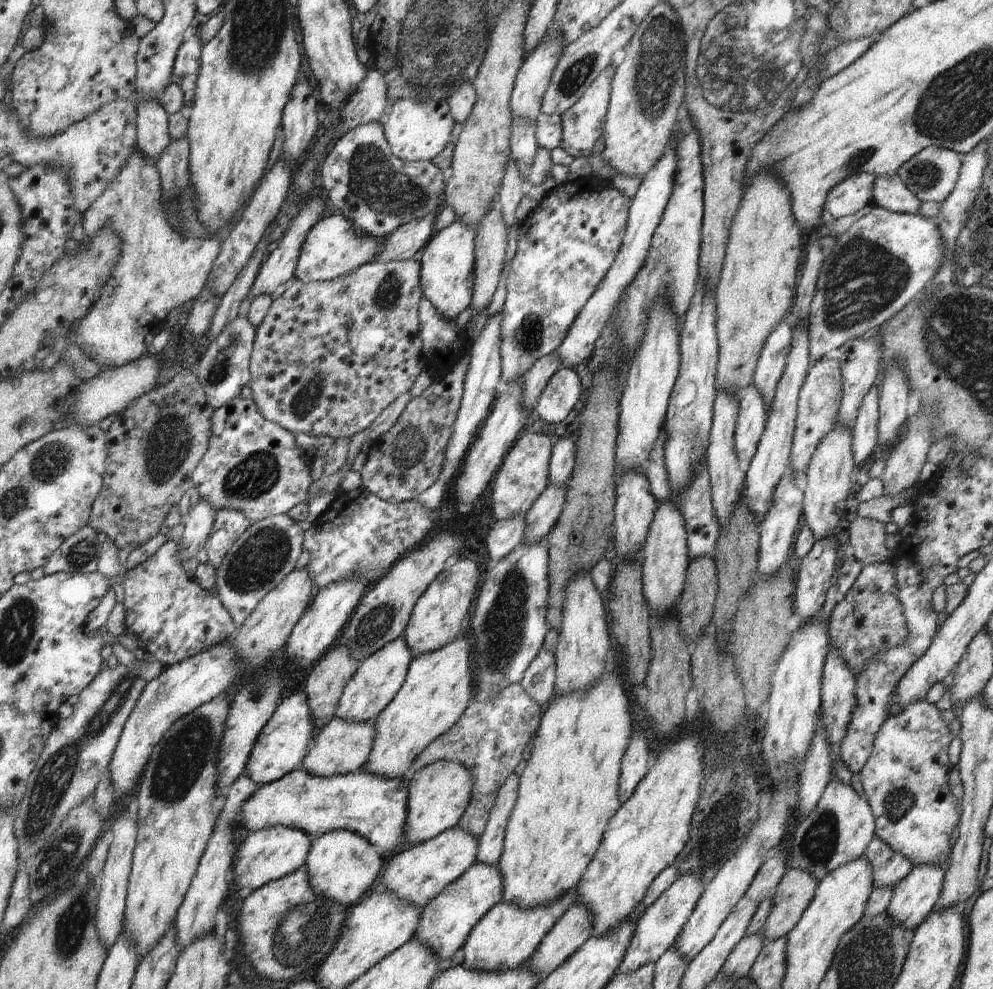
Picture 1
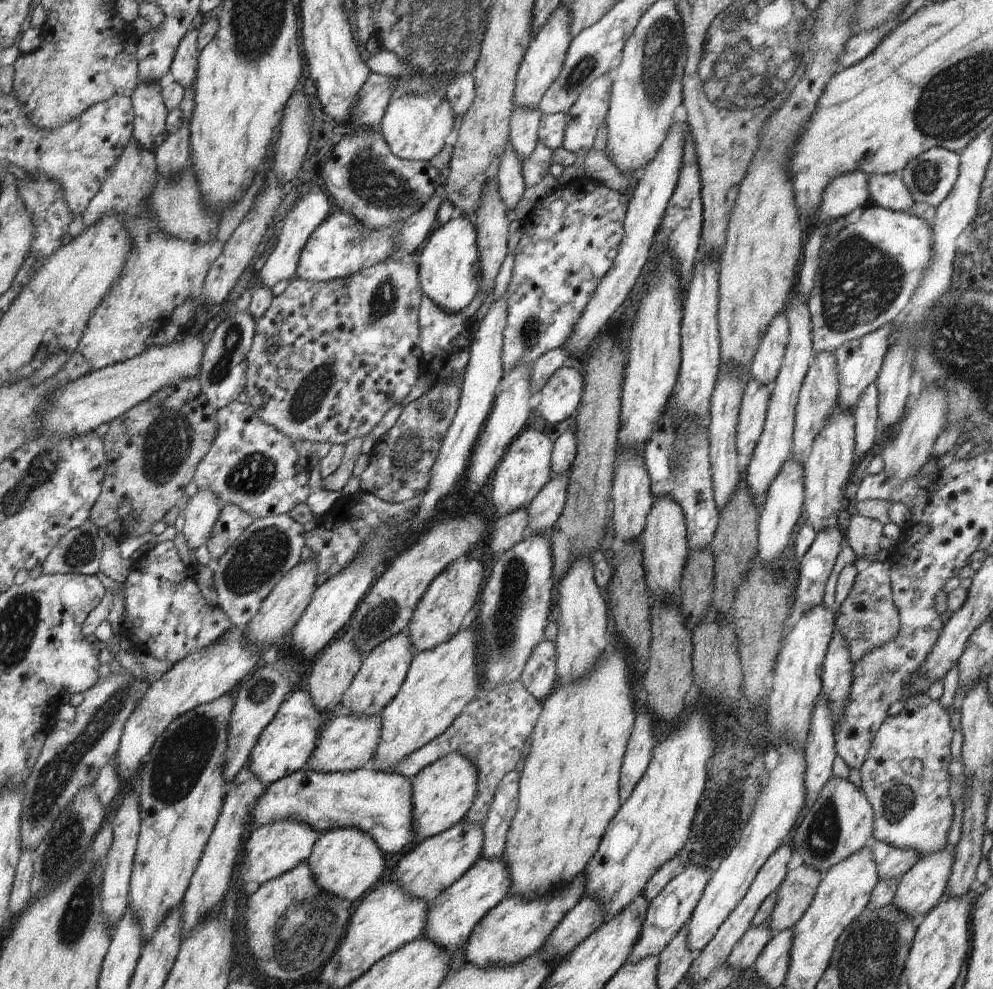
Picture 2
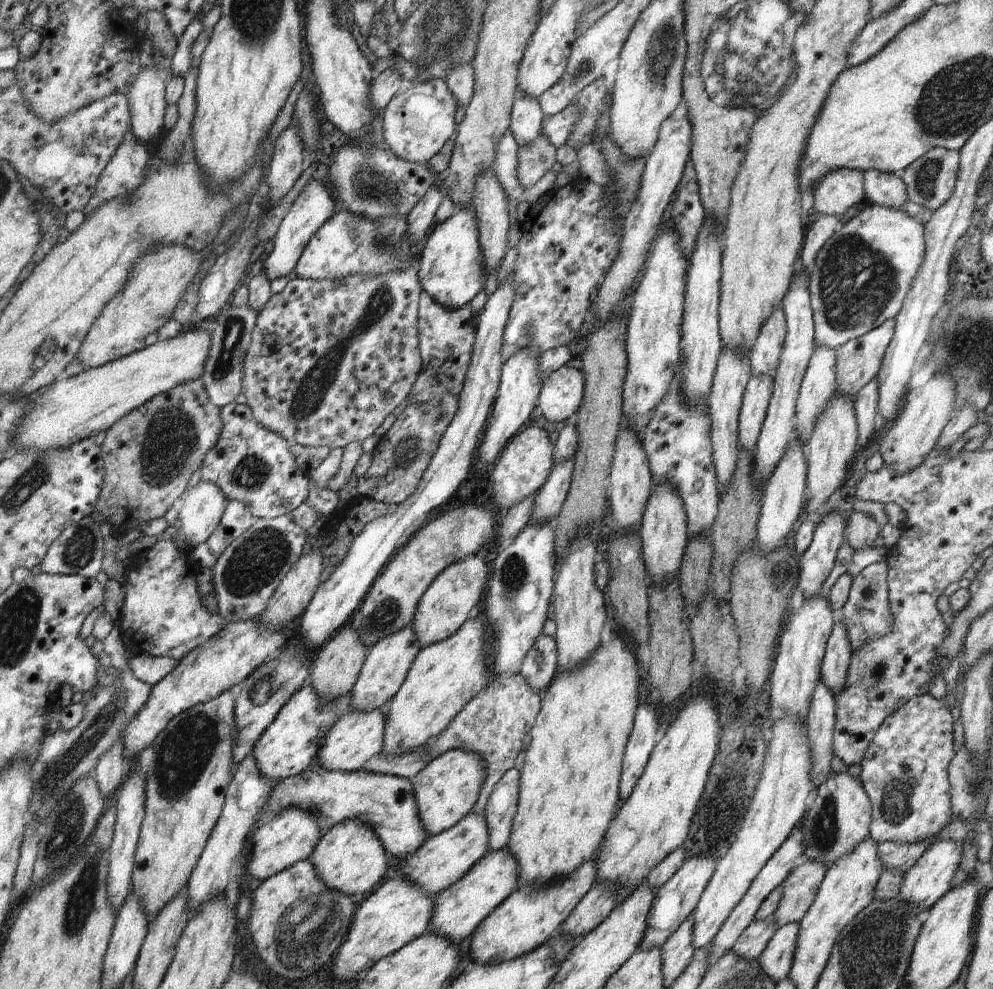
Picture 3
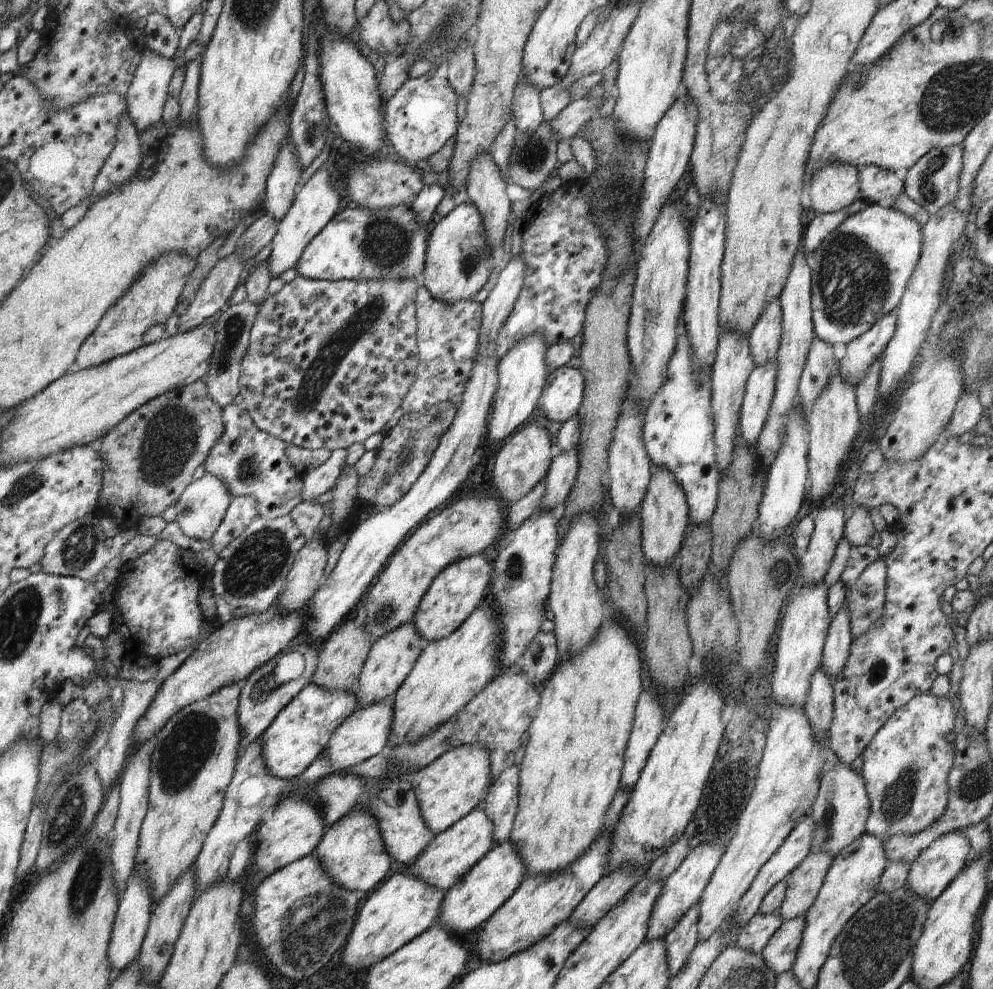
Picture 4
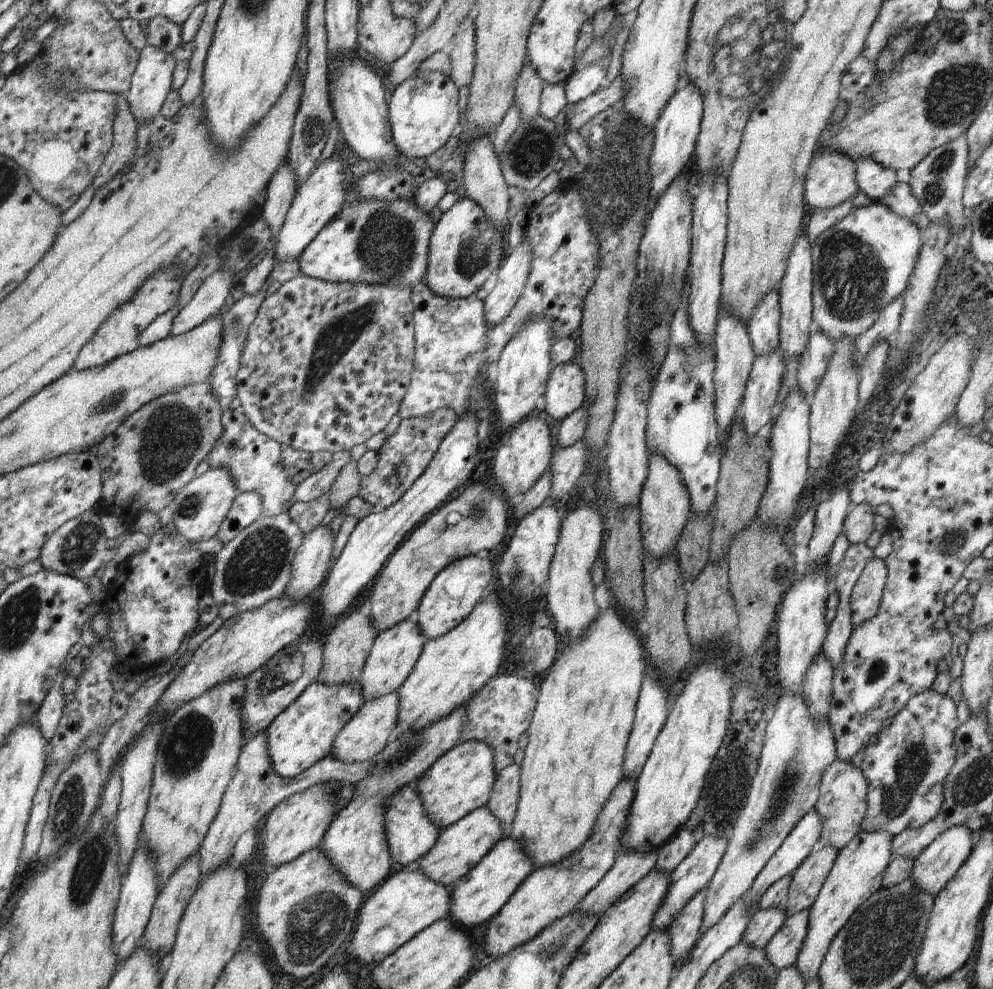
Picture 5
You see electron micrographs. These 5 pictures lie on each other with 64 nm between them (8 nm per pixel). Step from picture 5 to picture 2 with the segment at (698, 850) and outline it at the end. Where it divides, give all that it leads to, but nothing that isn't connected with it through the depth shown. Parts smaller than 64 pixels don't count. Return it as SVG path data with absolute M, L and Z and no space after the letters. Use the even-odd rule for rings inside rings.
M691 864L680 872L661 892L650 902L648 915L642 924L641 936L638 936L636 945L632 948L632 954L628 956L628 962L638 962L646 956L659 956L660 952L668 946L668 942L678 934L680 928L689 922L692 914L704 893L712 876L712 870L706 870L701 866Z

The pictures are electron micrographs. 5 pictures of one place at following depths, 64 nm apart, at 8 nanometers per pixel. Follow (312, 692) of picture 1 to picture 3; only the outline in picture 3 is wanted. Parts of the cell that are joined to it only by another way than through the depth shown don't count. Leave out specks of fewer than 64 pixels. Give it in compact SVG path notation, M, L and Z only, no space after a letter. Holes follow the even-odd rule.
M354 623L348 624L339 631L340 634L336 633L336 636L333 636L317 650L317 655L313 655L312 666L309 670L310 678L312 678L310 686L316 691L322 703L335 701L349 694L368 652L368 648L362 644L359 635L355 631Z

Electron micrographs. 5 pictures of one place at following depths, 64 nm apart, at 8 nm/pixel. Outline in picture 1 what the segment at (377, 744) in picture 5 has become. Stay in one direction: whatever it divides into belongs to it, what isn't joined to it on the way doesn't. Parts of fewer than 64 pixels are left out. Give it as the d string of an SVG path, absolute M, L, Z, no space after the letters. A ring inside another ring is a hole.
M335 717L326 725L317 729L312 745L308 749L308 754L302 762L303 770L306 773L316 774L316 776L335 776L338 774L357 773L362 770L368 760L368 754L374 744L374 723L372 718L369 722L352 722Z

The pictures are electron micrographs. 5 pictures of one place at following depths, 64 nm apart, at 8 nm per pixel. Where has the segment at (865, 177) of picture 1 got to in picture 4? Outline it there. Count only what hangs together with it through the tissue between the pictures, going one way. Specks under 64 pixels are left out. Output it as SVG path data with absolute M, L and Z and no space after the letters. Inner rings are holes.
M826 164L806 182L810 184L811 208L817 213L834 213L859 199L858 169L850 164Z

